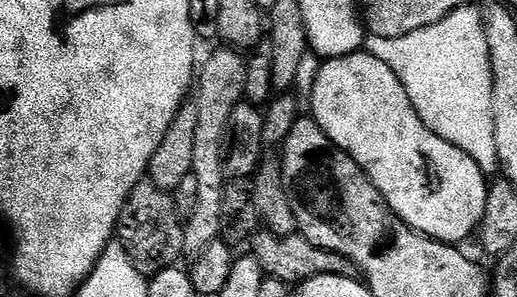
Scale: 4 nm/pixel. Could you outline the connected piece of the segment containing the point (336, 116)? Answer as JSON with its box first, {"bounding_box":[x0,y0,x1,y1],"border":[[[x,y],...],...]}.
{"bounding_box":[310,52,490,244],"border":[[[357,52],[347,54],[341,58],[329,58],[321,65],[318,76],[312,81],[312,93],[310,95],[312,101],[311,117],[326,132],[326,136],[340,150],[345,150],[356,163],[363,168],[364,175],[374,184],[374,188],[378,188],[380,195],[384,197],[384,203],[399,216],[403,222],[412,230],[416,230],[420,234],[424,234],[427,238],[437,238],[440,242],[449,244],[464,244],[468,237],[477,233],[482,216],[486,212],[486,196],[490,185],[485,171],[471,158],[466,156],[466,152],[462,152],[454,144],[450,144],[446,140],[442,140],[428,125],[423,122],[417,115],[415,108],[410,104],[410,100],[406,96],[406,88],[402,88],[402,84],[398,80],[398,76],[394,76],[394,72],[390,68],[386,68],[386,64],[382,64],[382,60],[378,60],[373,54],[367,52]]]}

